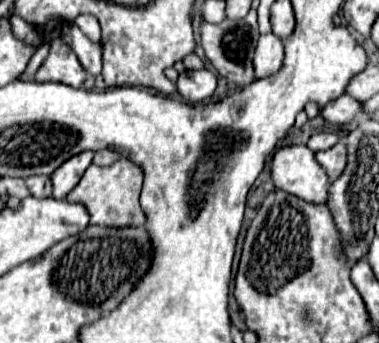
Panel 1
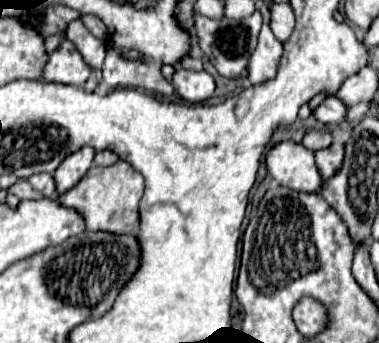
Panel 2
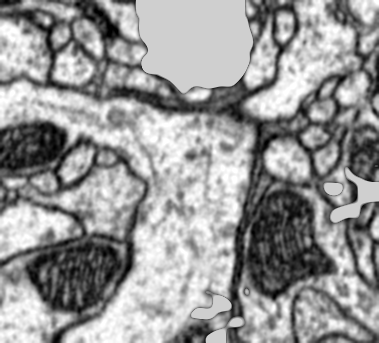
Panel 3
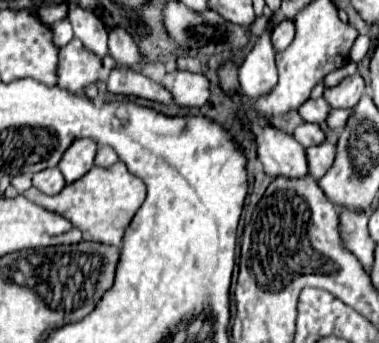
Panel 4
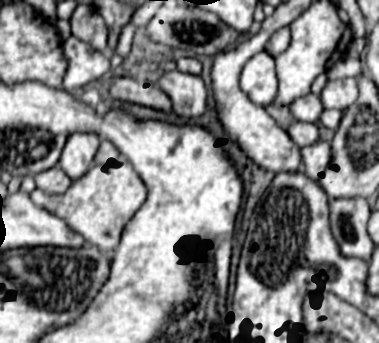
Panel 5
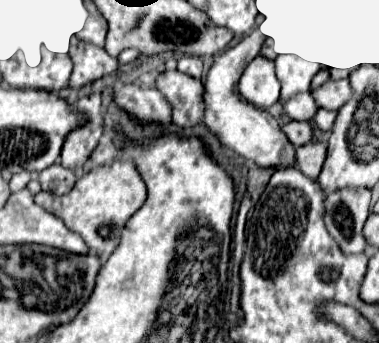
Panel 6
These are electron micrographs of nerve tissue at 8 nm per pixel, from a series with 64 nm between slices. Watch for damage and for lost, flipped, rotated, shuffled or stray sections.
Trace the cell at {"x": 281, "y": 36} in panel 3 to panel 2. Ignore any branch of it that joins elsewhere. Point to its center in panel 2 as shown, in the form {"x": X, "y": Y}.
{"x": 283, "y": 21}

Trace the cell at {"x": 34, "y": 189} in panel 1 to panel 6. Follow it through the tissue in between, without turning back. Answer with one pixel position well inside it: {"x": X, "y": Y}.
{"x": 57, "y": 179}

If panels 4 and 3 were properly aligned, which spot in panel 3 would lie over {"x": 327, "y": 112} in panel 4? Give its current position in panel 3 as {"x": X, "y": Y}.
{"x": 327, "y": 112}

